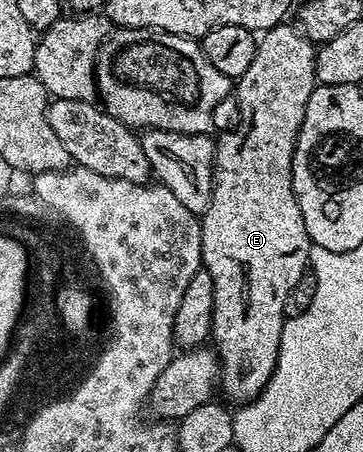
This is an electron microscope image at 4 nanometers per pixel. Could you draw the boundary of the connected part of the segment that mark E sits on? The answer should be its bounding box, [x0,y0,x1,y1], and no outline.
[201,21,316,405]

